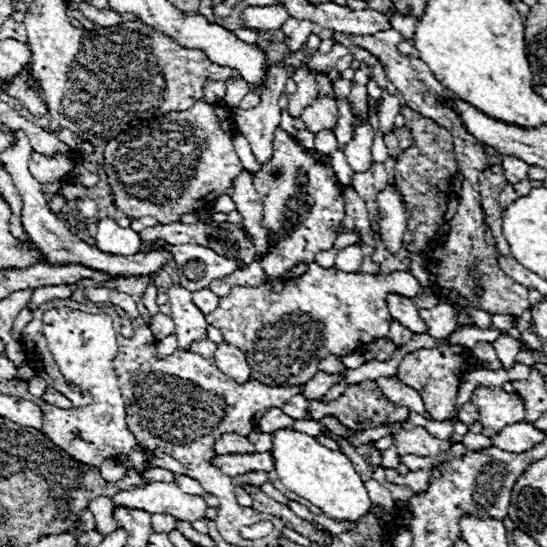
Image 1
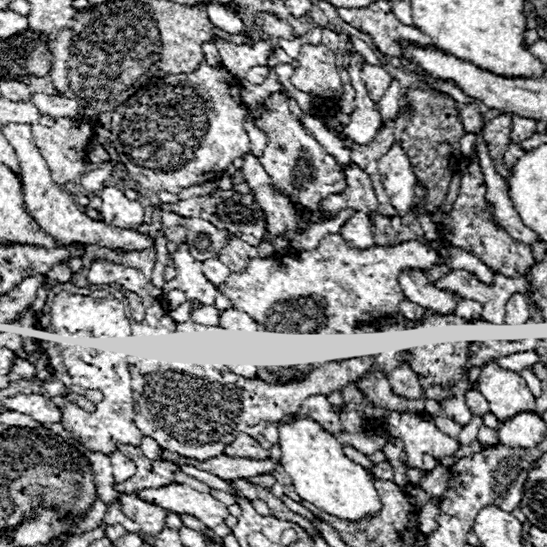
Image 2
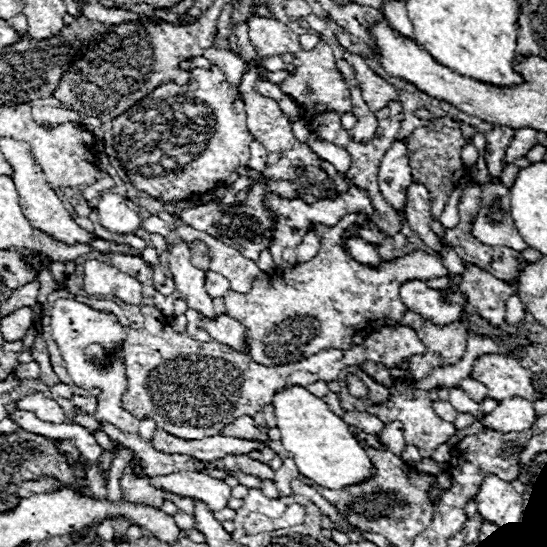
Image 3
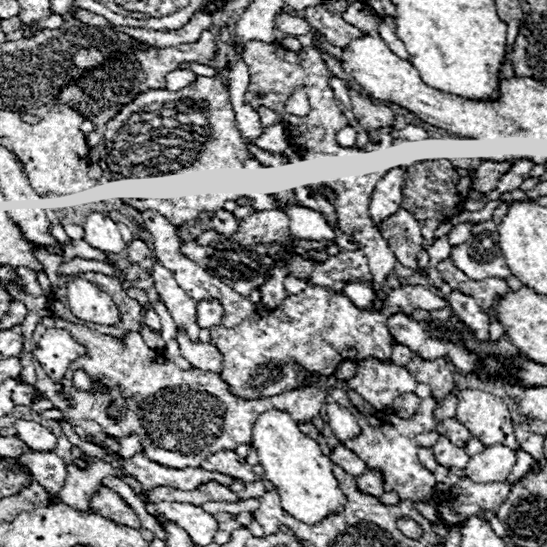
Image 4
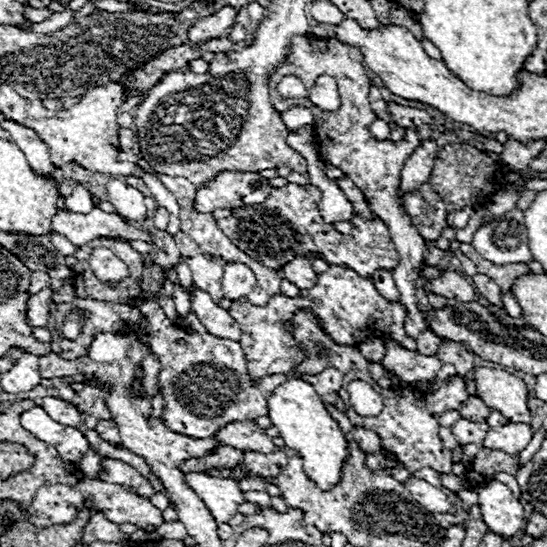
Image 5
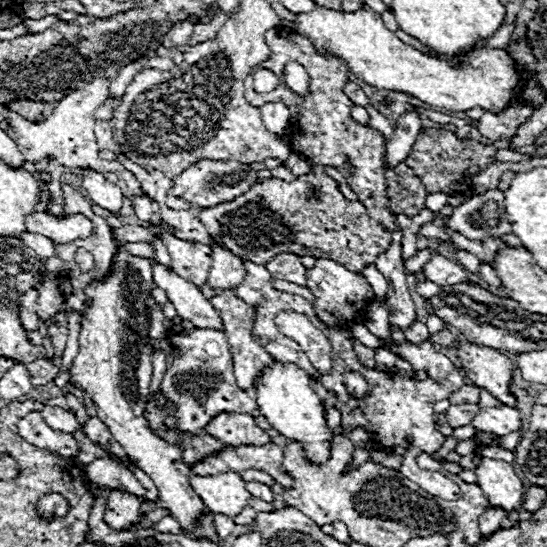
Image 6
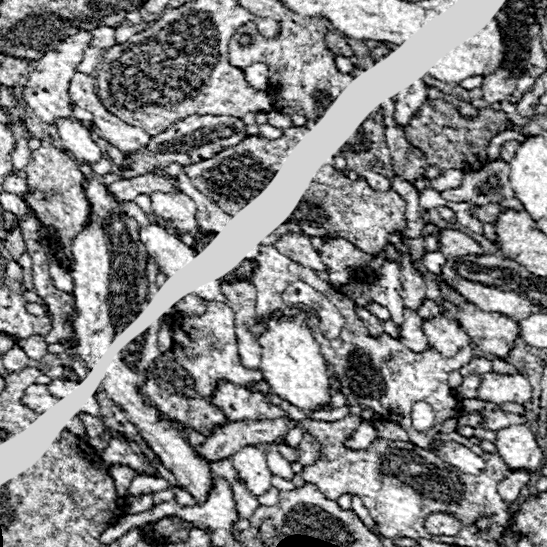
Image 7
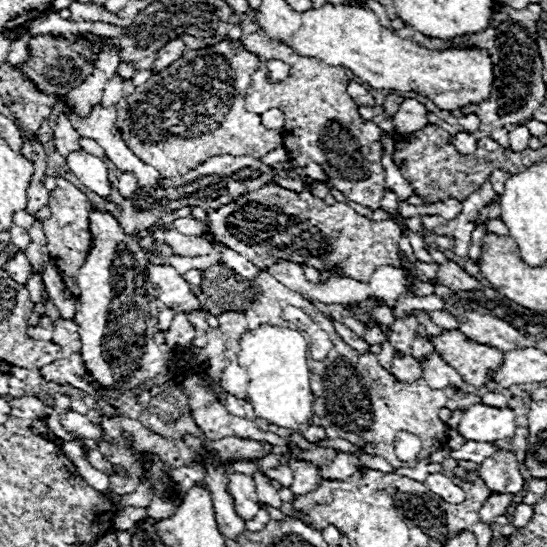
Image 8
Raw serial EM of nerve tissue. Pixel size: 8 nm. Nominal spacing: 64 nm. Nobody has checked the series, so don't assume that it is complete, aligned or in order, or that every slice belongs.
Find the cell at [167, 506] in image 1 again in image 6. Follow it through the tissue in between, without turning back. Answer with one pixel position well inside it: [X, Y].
[226, 493]

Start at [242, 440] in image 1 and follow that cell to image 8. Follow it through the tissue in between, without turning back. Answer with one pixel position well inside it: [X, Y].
[211, 417]

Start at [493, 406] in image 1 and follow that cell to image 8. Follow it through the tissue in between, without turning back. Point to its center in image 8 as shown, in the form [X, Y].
[473, 360]

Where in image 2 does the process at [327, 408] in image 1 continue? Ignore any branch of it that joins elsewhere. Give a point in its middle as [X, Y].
[376, 387]

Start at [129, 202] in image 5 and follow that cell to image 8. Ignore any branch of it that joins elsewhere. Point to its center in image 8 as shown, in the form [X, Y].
[91, 169]

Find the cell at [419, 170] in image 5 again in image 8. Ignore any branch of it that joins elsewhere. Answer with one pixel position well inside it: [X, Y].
[413, 116]

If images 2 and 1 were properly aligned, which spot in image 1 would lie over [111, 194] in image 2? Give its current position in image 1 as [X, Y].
[103, 218]

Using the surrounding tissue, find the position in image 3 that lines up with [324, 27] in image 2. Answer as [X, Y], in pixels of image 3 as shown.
[324, 31]

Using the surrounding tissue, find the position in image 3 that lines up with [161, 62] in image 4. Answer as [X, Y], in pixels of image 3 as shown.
[167, 48]

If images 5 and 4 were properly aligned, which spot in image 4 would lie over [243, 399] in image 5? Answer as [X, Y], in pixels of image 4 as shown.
[221, 427]

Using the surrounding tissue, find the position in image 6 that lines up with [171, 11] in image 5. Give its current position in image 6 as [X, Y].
[142, 10]

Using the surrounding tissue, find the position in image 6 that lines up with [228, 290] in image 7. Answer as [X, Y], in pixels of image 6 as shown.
[220, 313]

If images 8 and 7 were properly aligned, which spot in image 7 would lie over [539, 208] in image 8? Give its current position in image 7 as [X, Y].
[546, 176]

